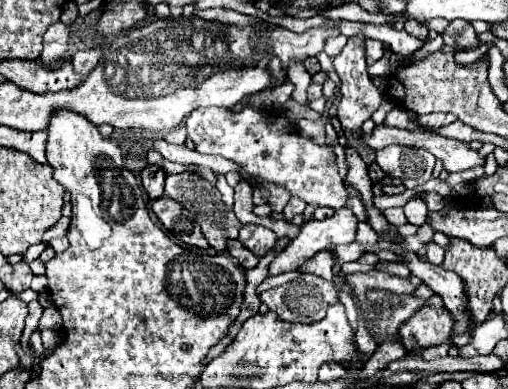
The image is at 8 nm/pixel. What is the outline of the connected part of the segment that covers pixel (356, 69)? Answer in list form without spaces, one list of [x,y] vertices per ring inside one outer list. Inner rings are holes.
[[[356,34],[356,36],[350,36],[346,46],[342,48],[342,52],[334,58],[334,68],[342,80],[342,86],[340,86],[340,92],[342,92],[342,100],[340,100],[340,106],[338,106],[338,120],[342,124],[344,130],[348,132],[360,132],[362,124],[378,110],[380,102],[382,102],[382,94],[380,90],[372,84],[368,72],[366,72],[366,50],[364,50],[364,42],[366,42],[366,36],[364,34]]]

